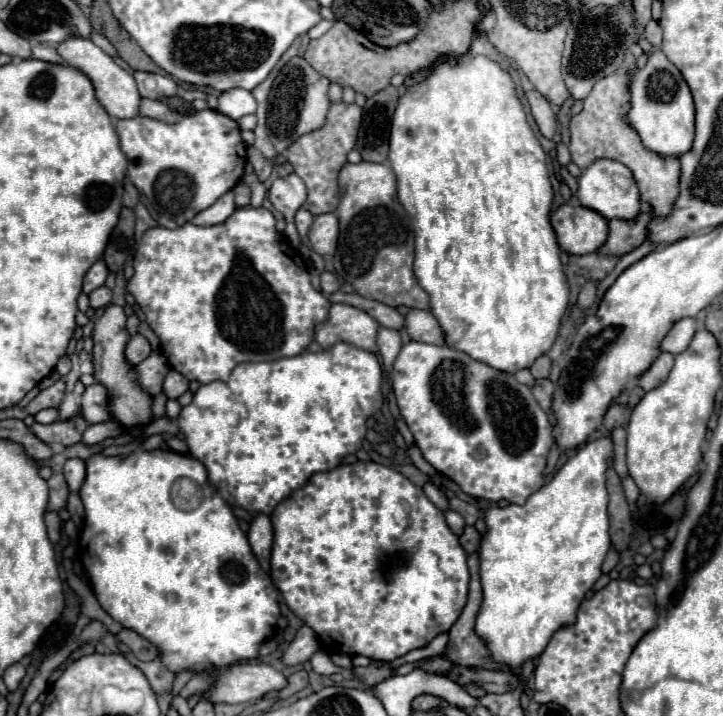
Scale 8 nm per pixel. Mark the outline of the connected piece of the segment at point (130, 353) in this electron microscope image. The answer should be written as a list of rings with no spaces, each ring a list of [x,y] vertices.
[[[136,335],[134,339],[130,339],[130,343],[128,343],[126,351],[124,351],[126,361],[128,361],[132,367],[136,367],[140,361],[144,361],[150,353],[152,353],[150,343],[148,343],[142,335]]]

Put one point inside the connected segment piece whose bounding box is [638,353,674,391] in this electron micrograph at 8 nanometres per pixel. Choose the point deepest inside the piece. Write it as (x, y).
(661, 367)

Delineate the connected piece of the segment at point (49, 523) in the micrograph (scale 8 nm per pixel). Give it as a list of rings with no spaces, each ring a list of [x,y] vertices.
[[[48,511],[48,513],[44,515],[44,521],[46,521],[46,527],[48,527],[48,537],[50,537],[50,541],[52,541],[52,543],[58,543],[58,539],[60,539],[60,527],[62,527],[62,521],[60,521],[58,513]]]

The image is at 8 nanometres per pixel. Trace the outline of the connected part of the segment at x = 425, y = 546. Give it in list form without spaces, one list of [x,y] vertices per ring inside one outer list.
[[[356,461],[352,465],[338,465],[330,471],[314,473],[304,487],[292,491],[284,501],[276,505],[270,519],[274,527],[274,543],[270,557],[272,583],[280,589],[288,609],[316,631],[322,647],[330,653],[364,655],[374,661],[394,661],[396,657],[402,657],[412,649],[428,645],[436,635],[450,631],[450,627],[456,623],[466,605],[470,581],[470,573],[466,567],[466,551],[460,547],[458,537],[448,529],[444,511],[430,503],[430,499],[424,495],[420,487],[410,483],[400,471],[388,465],[380,465],[374,461]]]

